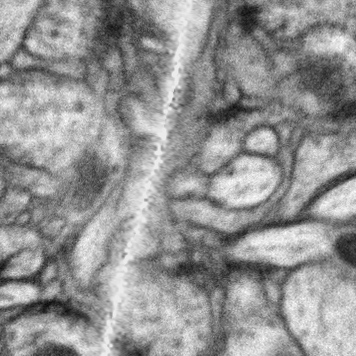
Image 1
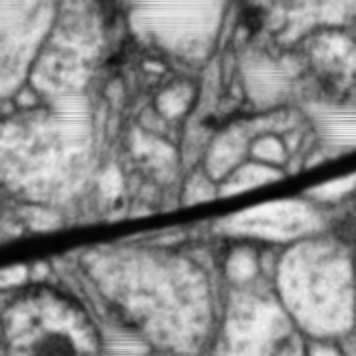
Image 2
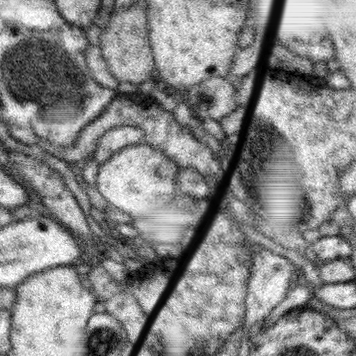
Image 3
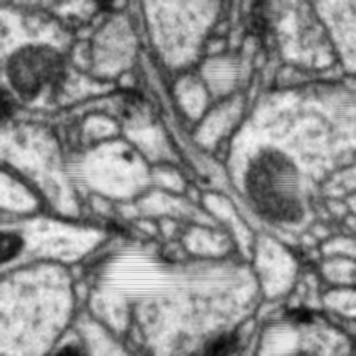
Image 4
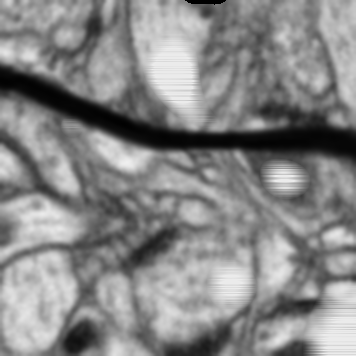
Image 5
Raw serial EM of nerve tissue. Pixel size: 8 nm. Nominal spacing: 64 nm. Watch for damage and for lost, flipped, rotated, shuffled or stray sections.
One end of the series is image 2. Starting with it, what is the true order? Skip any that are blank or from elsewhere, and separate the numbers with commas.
2, 1, 4, 5, 3

